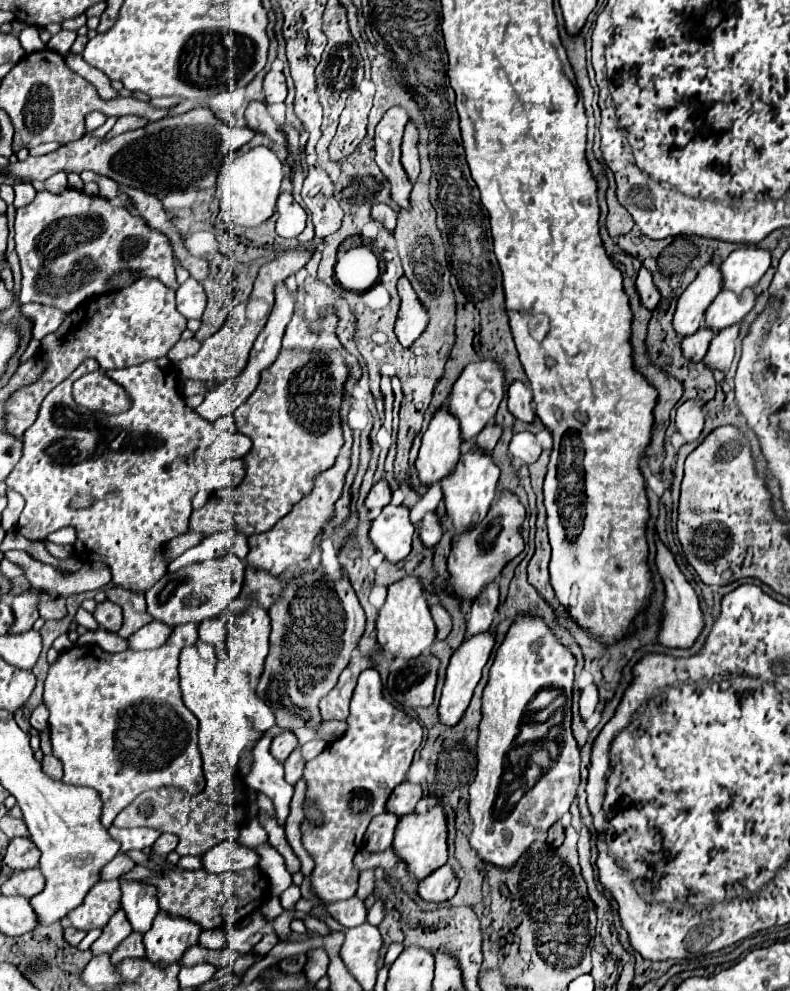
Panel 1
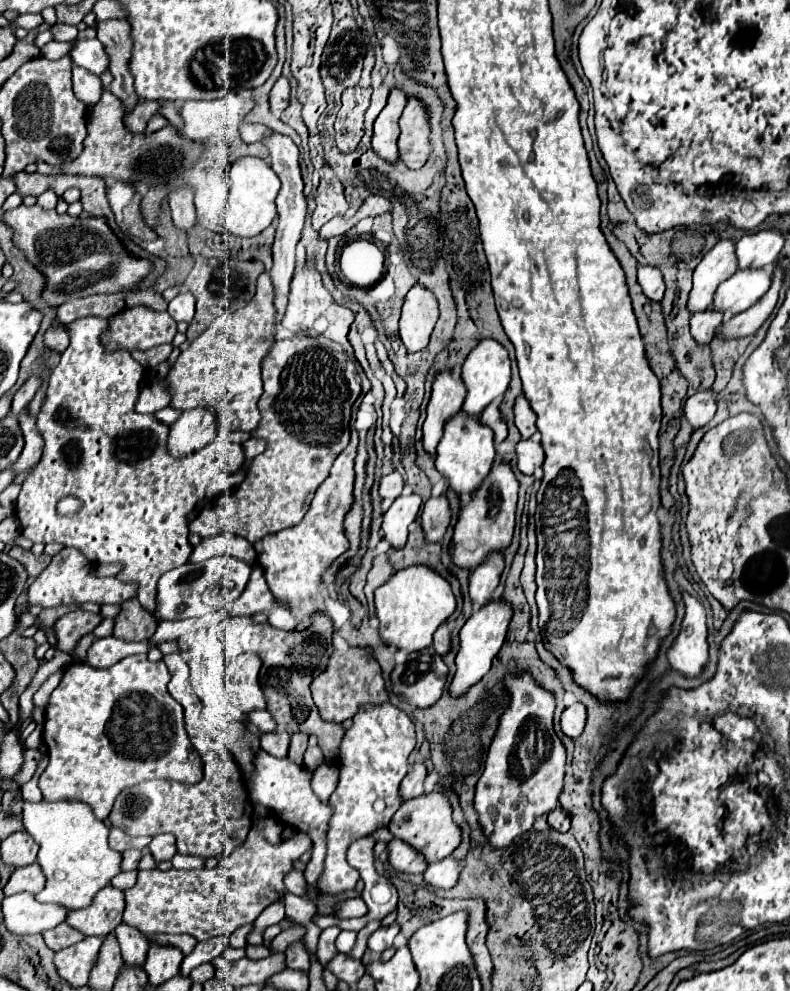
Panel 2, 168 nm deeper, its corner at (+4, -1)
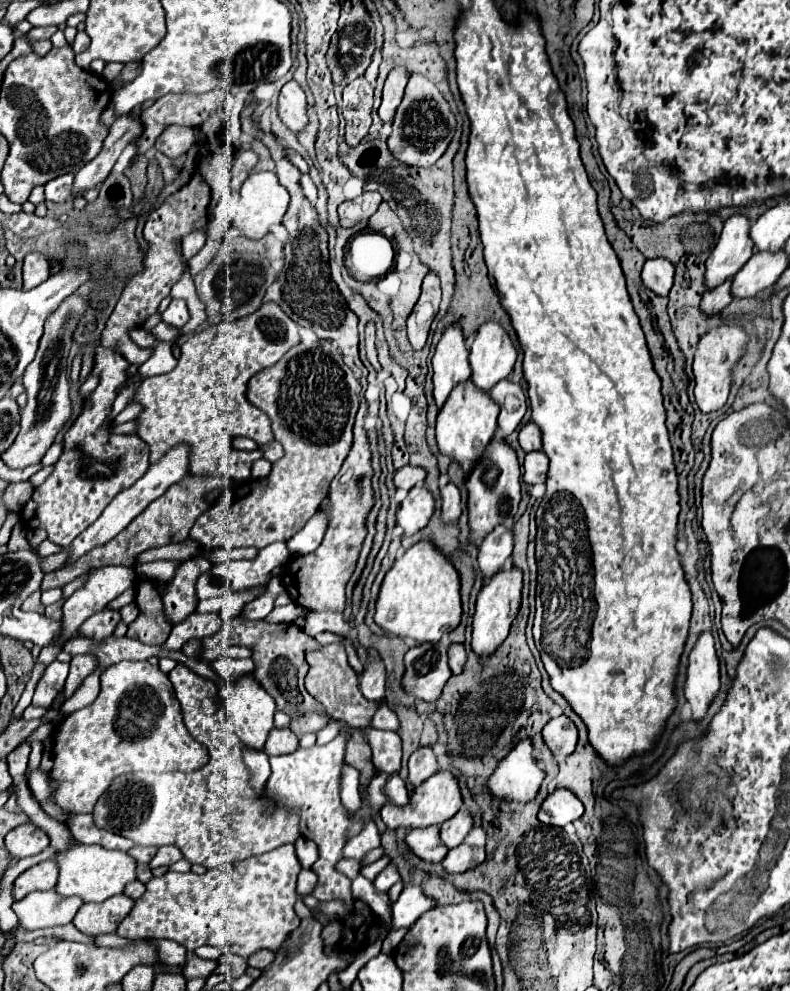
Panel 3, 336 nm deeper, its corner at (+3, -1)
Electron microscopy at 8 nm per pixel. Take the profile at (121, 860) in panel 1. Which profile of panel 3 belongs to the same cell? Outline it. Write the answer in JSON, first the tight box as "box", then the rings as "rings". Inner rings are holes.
{"box":[129,845,157,863],"rings":[[[137,845],[137,847],[129,849],[129,855],[131,855],[137,863],[149,863],[149,861],[153,859],[155,851],[157,851],[155,847],[141,847],[141,845]]]}

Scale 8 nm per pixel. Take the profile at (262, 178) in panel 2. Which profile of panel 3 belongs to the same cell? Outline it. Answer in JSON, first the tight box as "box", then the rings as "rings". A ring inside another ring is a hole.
{"box":[233,171,289,239],"rings":[[[259,171],[251,173],[245,183],[241,185],[241,199],[237,205],[237,215],[233,219],[233,227],[241,231],[241,235],[249,239],[261,239],[265,233],[269,233],[269,227],[275,223],[281,223],[285,211],[289,205],[289,193],[279,183],[277,175],[273,171]]]}

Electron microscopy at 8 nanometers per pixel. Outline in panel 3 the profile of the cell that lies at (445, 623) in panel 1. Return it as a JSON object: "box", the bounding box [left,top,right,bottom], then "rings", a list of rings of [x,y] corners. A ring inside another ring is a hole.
{"box":[449,643,465,675],"rings":[[[457,643],[457,645],[449,645],[449,667],[451,667],[451,671],[457,675],[457,673],[461,673],[463,671],[463,665],[465,665],[465,649],[463,649],[463,645],[461,643]]]}

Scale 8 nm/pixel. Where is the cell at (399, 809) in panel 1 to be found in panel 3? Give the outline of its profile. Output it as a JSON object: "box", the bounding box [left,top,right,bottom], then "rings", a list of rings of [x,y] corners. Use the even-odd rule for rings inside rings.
{"box":[409,747,437,787],"rings":[[[419,747],[417,753],[409,757],[409,783],[413,787],[419,787],[435,773],[437,773],[437,761],[431,747]]]}

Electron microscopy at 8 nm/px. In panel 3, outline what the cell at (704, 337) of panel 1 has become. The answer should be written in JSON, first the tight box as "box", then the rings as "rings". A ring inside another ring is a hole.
{"box":[701,279,731,317],"rings":[[[727,279],[717,289],[711,289],[711,291],[703,293],[703,297],[701,297],[701,313],[703,315],[709,315],[709,317],[711,315],[719,315],[731,303],[729,285],[731,285],[731,279]]]}

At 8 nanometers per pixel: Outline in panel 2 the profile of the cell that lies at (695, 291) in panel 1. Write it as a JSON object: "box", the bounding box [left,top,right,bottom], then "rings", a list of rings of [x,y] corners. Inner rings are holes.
{"box":[690,239,736,313],"rings":[[[720,239],[698,263],[694,271],[694,287],[690,291],[690,313],[712,307],[714,293],[722,281],[736,273],[736,245],[732,239]]]}

